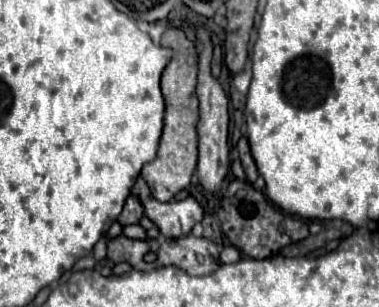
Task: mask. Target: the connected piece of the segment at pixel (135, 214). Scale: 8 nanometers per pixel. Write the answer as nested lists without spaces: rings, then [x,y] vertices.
[[[131,195],[131,197],[125,201],[125,207],[123,207],[121,215],[117,217],[117,221],[119,221],[119,223],[125,227],[125,225],[139,223],[139,219],[141,219],[141,217],[143,217],[143,207],[141,207],[139,199]]]

